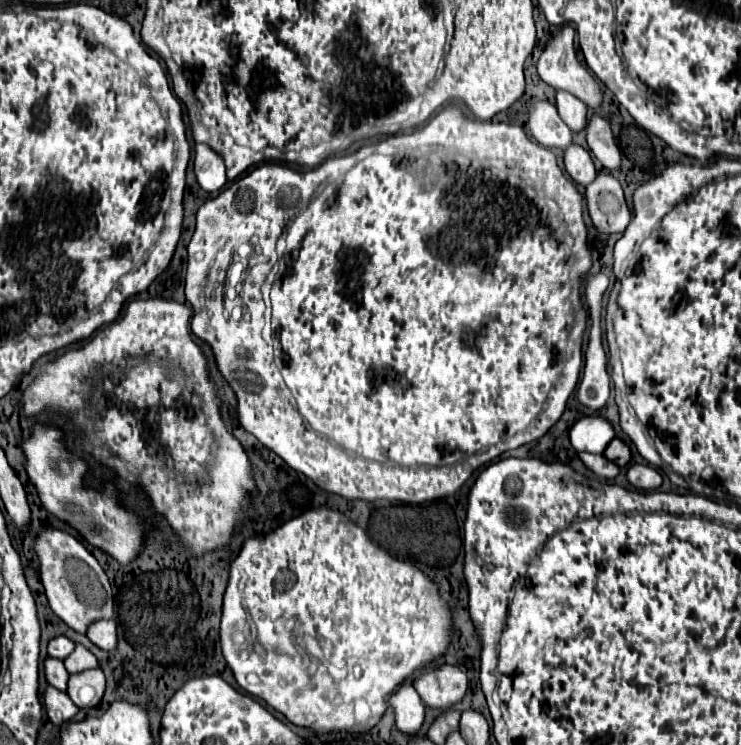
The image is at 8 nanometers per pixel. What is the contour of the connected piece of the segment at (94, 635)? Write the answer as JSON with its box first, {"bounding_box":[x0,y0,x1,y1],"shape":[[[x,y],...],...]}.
{"bounding_box":[87,620,117,650],"shape":[[[99,620],[99,622],[93,622],[91,628],[87,630],[87,638],[99,646],[101,650],[115,650],[117,648],[117,624],[113,626],[115,622],[113,620]]]}

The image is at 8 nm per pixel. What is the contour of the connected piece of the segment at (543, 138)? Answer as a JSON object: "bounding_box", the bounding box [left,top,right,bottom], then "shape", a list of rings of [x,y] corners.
{"bounding_box":[527,102,573,148],"shape":[[[535,102],[531,112],[529,112],[529,120],[527,120],[527,128],[529,134],[543,146],[547,148],[569,148],[573,142],[573,132],[569,130],[569,126],[559,118],[557,108],[549,102]]]}

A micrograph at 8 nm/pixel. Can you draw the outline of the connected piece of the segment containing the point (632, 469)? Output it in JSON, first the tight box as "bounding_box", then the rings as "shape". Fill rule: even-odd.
{"bounding_box":[627,464,661,490],"shape":[[[647,464],[629,466],[627,480],[637,490],[657,490],[661,486],[661,474],[653,466],[647,466]]]}

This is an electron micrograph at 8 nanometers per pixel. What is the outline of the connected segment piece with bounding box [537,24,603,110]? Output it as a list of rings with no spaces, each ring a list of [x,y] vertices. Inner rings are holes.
[[[563,25],[557,36],[543,50],[543,54],[541,54],[539,62],[537,62],[537,70],[539,70],[539,76],[541,76],[543,82],[547,82],[555,90],[565,90],[569,94],[575,94],[575,98],[585,102],[589,108],[597,110],[601,106],[601,102],[603,102],[603,92],[601,92],[599,82],[593,78],[593,74],[589,74],[589,70],[579,64],[576,49],[573,48],[573,38],[575,36],[576,30],[572,25]]]

